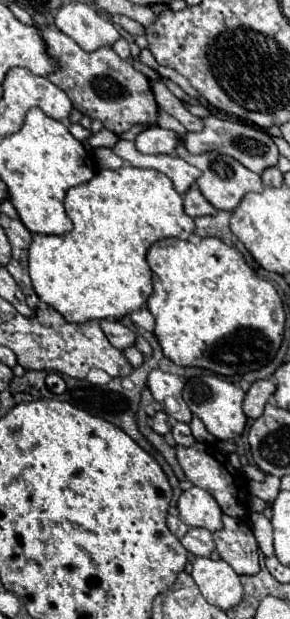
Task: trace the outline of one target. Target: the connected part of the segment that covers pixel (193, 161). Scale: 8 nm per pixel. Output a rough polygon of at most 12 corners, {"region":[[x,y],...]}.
{"region":[[208,151],[178,157],[202,171],[198,183],[216,209],[232,211],[260,175],[234,157]]}

